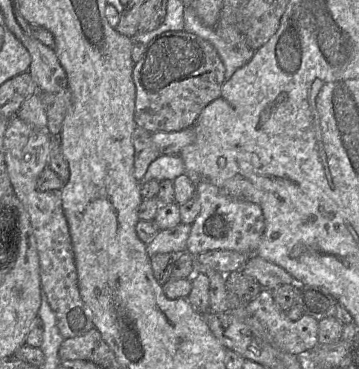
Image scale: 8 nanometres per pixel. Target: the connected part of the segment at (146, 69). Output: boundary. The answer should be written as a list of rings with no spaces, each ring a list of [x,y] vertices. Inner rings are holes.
[[[185,30],[181,31],[167,31],[159,36],[152,39],[146,46],[145,51],[142,54],[140,60],[135,63],[133,68],[133,82],[136,89],[136,99],[135,99],[135,123],[137,126],[148,130],[151,133],[155,132],[171,132],[171,131],[180,131],[188,127],[192,127],[201,111],[213,100],[219,97],[221,94],[221,89],[226,81],[225,79],[225,67],[224,64],[216,50],[216,48],[207,40],[203,39],[202,37],[187,32]]]

